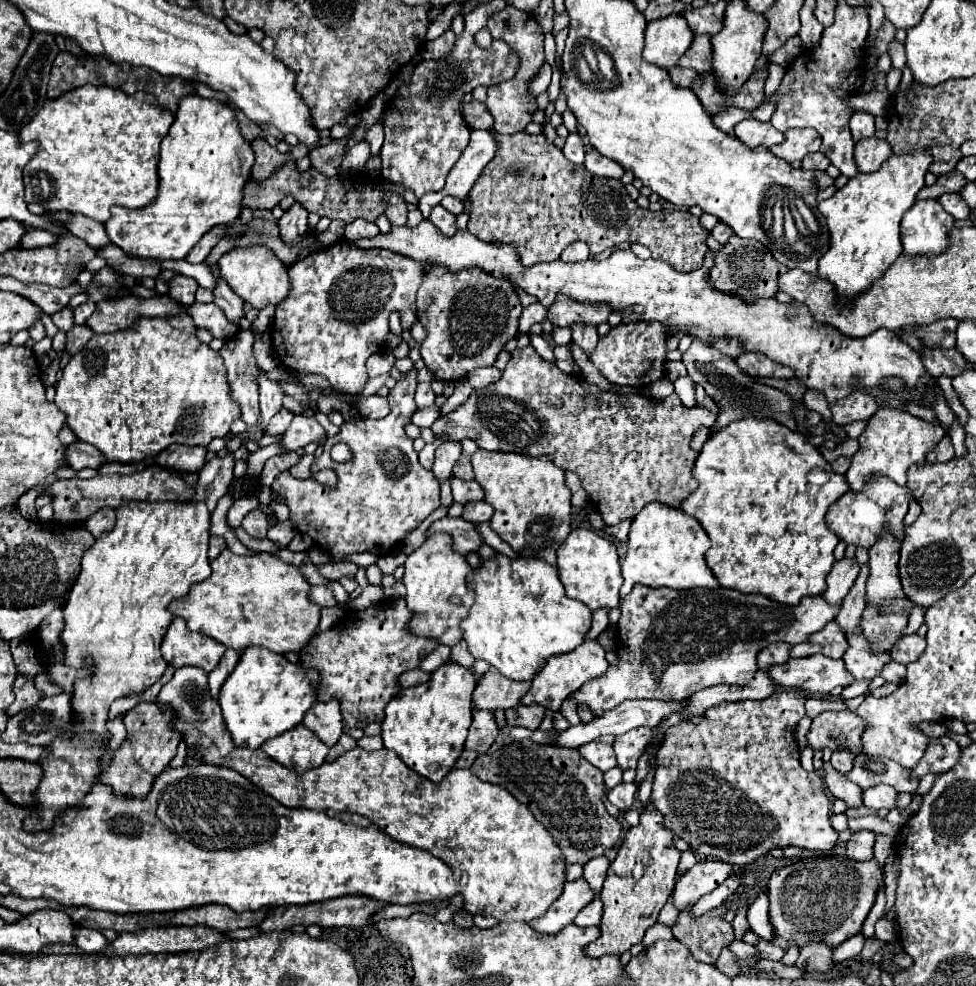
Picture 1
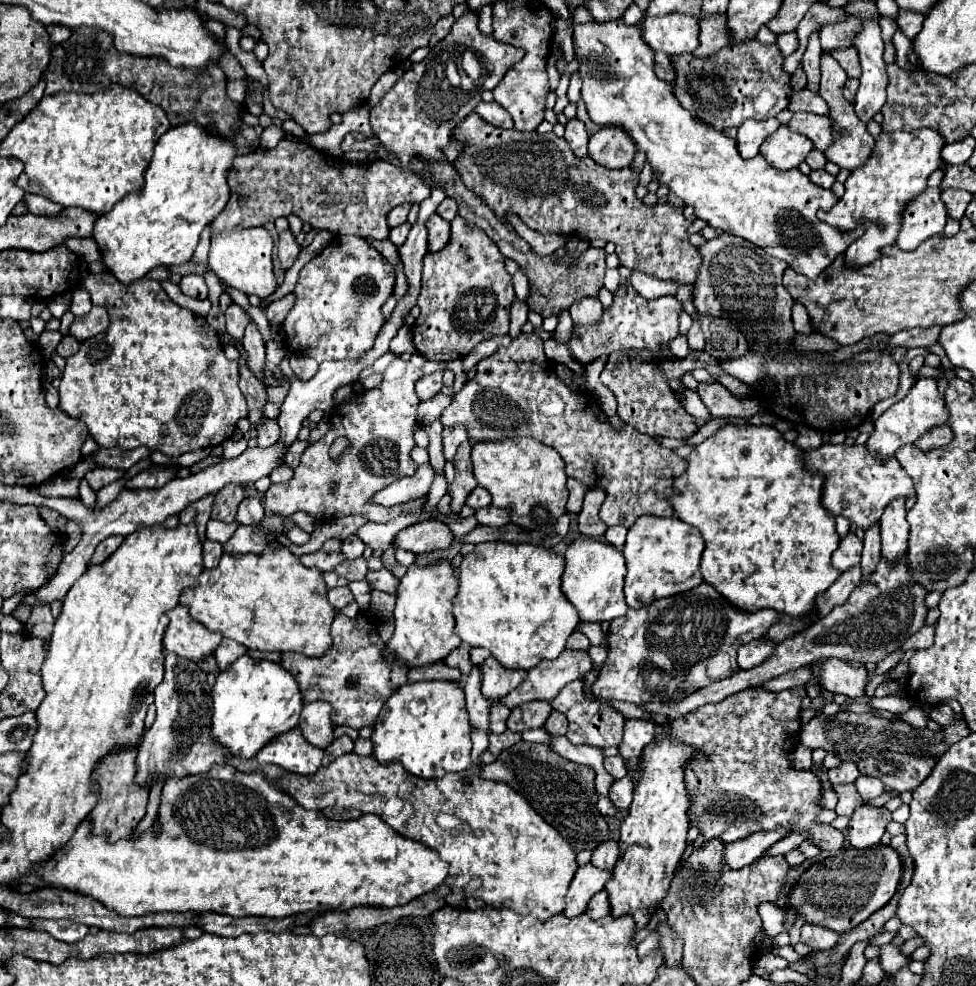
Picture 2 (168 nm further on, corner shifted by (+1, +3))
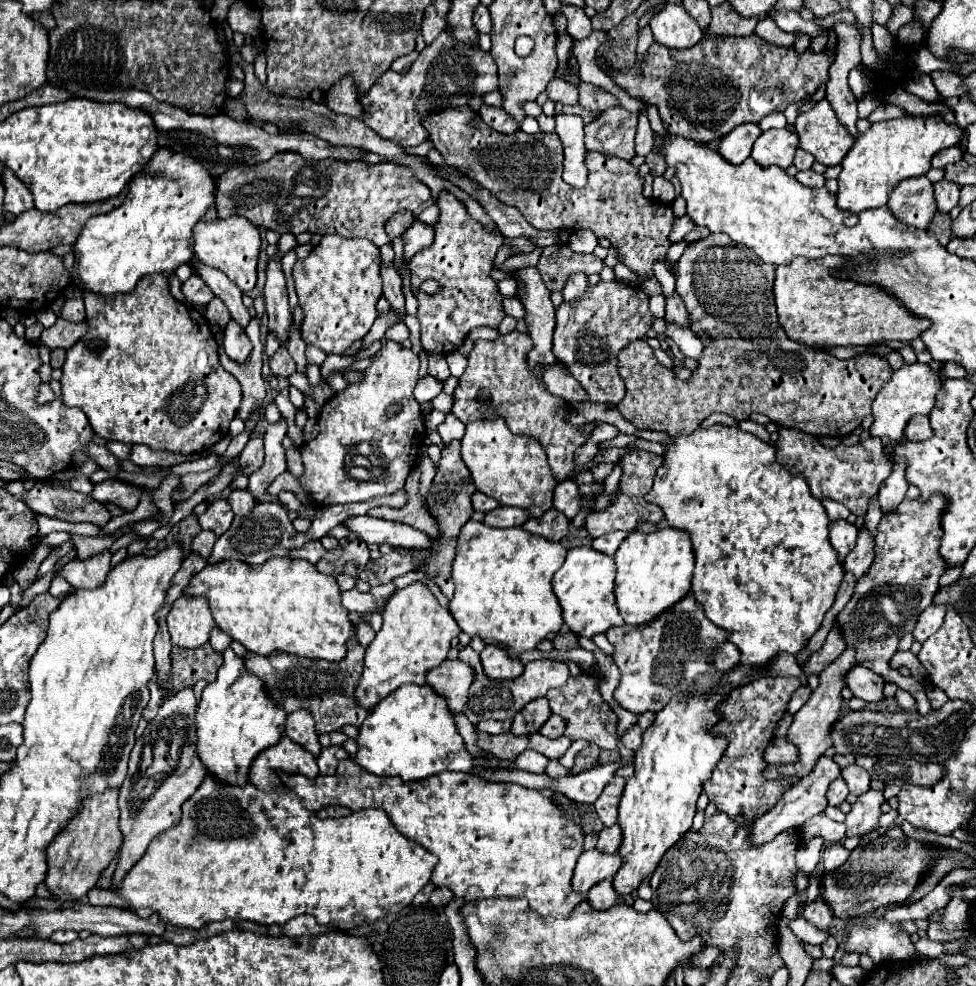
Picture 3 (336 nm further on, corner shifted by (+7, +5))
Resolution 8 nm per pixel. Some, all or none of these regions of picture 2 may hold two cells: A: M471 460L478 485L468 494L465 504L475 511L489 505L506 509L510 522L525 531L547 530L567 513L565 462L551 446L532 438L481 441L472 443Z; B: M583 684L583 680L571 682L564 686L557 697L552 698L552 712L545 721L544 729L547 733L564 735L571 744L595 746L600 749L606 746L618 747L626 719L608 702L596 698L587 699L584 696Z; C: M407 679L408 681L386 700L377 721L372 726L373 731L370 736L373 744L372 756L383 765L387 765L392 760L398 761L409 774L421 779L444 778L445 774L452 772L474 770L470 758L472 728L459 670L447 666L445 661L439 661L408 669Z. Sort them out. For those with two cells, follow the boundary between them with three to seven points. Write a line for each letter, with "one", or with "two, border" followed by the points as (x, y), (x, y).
A: two, border (478, 485), (488, 491), (491, 496), (491, 504)
B: two, border (552, 710), (560, 711), (566, 718), (567, 729), (564, 735)
C: two, border (408, 681), (453, 680), (459, 682)

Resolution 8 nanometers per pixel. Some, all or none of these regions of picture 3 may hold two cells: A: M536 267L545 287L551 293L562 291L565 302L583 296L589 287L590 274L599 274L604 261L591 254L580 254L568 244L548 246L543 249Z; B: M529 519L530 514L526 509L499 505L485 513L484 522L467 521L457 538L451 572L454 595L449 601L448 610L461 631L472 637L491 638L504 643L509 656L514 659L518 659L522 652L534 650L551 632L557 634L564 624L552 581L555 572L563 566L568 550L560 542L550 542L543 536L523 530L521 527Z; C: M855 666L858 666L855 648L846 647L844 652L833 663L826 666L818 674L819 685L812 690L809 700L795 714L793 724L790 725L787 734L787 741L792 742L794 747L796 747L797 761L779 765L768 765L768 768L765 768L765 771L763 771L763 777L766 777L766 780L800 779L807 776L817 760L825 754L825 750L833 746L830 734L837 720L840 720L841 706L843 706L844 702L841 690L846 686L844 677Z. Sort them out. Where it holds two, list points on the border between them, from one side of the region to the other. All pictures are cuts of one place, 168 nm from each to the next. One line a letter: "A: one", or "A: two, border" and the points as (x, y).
A: two, border (588, 276), (580, 271), (573, 273), (564, 283), (562, 290)
B: two, border (483, 522), (501, 528), (520, 527)
C: one

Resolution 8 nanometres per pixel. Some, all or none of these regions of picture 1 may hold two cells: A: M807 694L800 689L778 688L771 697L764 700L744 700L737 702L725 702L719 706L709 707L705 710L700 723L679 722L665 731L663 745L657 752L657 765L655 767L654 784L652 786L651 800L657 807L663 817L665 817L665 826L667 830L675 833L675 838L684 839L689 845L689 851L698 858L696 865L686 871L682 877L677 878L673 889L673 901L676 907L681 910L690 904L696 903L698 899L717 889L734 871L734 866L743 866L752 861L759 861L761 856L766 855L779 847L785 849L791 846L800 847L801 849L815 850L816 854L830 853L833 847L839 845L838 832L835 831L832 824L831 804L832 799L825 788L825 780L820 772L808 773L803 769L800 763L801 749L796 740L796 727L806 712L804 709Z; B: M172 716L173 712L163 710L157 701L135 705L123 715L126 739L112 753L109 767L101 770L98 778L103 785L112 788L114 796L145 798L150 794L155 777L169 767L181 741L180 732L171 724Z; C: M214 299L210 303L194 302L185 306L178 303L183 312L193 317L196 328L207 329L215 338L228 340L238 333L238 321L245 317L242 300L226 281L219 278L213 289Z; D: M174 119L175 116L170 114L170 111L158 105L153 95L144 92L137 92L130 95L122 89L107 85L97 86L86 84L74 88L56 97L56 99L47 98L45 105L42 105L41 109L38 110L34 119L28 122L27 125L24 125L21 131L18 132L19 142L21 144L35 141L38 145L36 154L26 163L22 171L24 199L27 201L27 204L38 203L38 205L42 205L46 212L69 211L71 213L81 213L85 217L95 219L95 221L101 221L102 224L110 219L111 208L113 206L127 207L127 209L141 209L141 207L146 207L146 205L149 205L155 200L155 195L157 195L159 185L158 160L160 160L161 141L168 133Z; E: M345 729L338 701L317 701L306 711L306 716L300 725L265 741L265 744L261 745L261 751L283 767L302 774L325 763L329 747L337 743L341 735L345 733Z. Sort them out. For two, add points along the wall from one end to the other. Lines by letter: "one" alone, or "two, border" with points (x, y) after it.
A: two, border (698, 859), (713, 858), (724, 860), (734, 865)
B: one
C: two, border (214, 302), (223, 315), (237, 326)
D: one
E: two, border (301, 723), (315, 735), (328, 748)

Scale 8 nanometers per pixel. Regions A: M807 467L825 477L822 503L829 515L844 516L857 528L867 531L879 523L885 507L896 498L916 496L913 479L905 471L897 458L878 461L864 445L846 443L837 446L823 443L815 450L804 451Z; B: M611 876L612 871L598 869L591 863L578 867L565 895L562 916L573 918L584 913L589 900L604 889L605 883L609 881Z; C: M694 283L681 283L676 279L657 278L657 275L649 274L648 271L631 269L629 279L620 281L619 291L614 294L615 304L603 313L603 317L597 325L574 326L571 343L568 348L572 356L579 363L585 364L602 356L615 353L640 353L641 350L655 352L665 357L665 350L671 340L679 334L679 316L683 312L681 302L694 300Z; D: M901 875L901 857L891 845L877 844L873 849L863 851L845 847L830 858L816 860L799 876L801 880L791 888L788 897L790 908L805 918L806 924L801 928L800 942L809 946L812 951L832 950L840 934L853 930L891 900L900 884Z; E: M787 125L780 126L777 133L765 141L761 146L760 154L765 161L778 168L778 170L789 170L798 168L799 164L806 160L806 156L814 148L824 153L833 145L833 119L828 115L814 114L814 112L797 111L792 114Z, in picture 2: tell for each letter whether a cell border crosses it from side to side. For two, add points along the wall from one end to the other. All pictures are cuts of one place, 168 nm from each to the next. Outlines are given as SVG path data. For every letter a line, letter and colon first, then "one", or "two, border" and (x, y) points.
A: one
B: one
C: two, border (628, 280), (630, 285), (642, 297), (649, 300), (661, 296), (672, 296), (681, 301)
D: two, border (806, 923), (810, 922), (817, 926), (821, 925), (839, 935)
E: two, border (785, 125), (797, 132), (803, 133), (812, 142), (814, 147)

